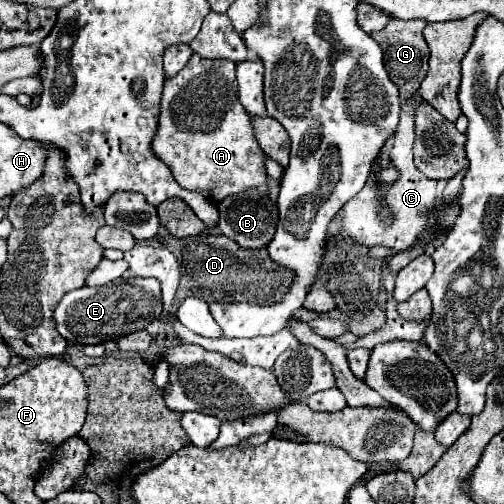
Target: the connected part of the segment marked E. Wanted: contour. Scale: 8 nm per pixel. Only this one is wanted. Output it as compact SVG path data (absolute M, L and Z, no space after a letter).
M117 279L103 287L81 287L67 293L55 309L55 321L57 331L67 341L105 343L145 329L161 315L161 305L161 285L157 279Z

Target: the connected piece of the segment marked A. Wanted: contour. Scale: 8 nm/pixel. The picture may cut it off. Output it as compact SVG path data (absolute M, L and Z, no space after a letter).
M193 55L185 69L165 81L153 153L167 163L181 187L199 191L211 201L247 189L267 193L265 153L255 141L251 117L237 101L235 63Z

